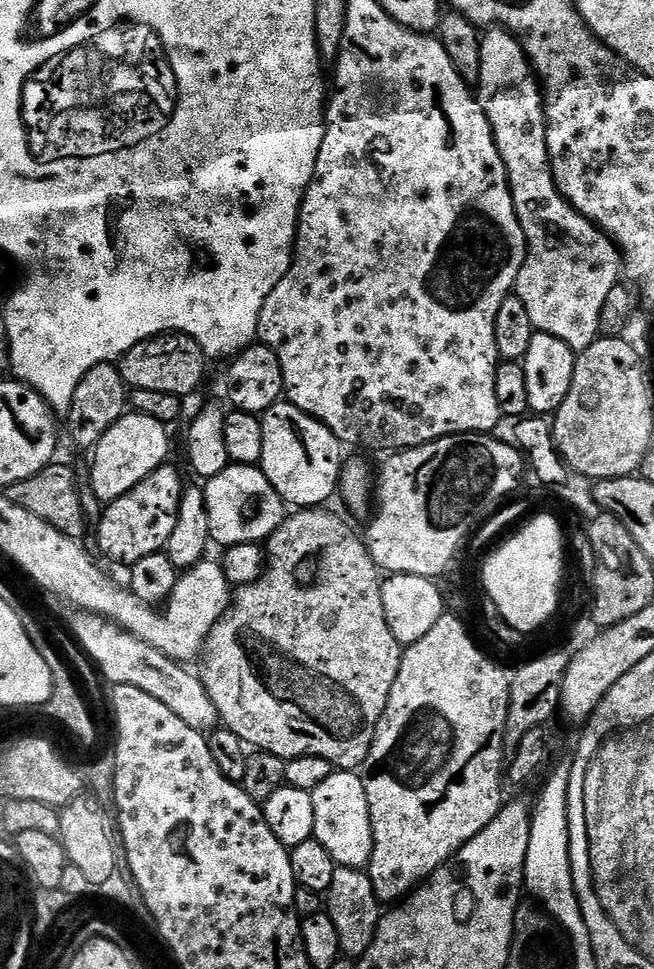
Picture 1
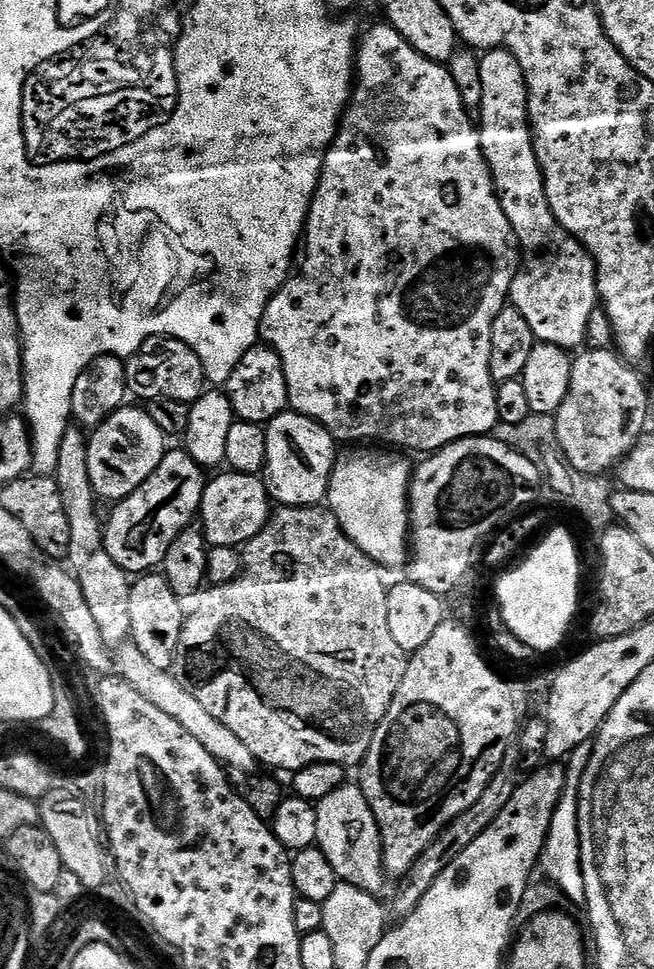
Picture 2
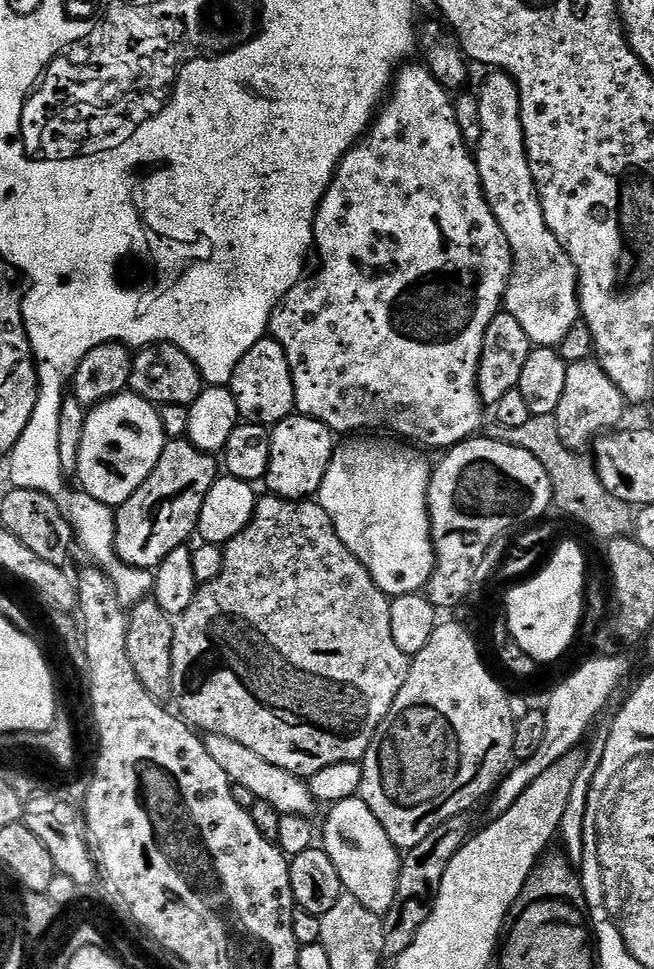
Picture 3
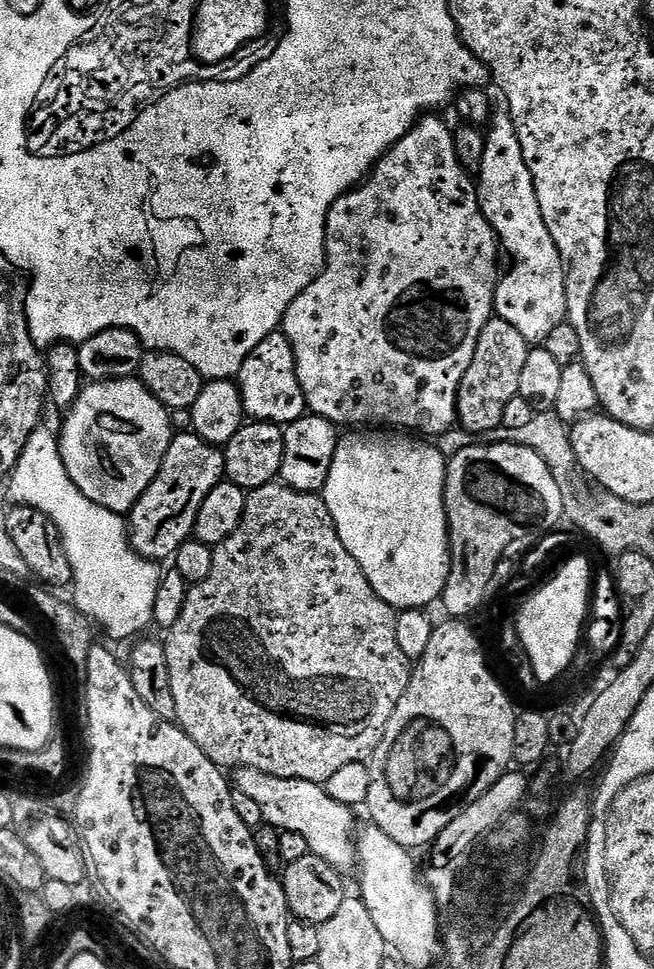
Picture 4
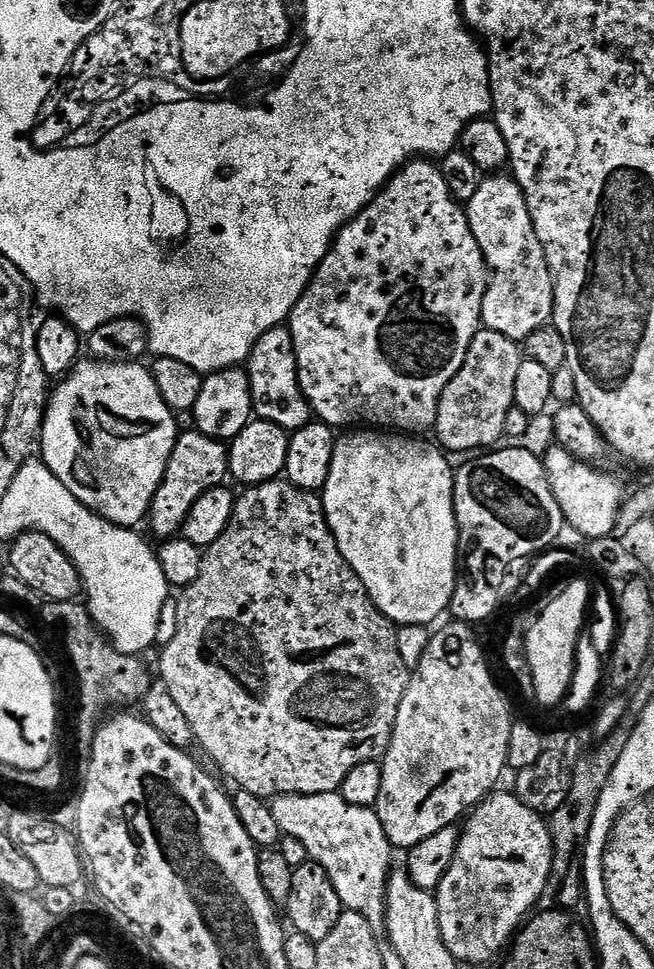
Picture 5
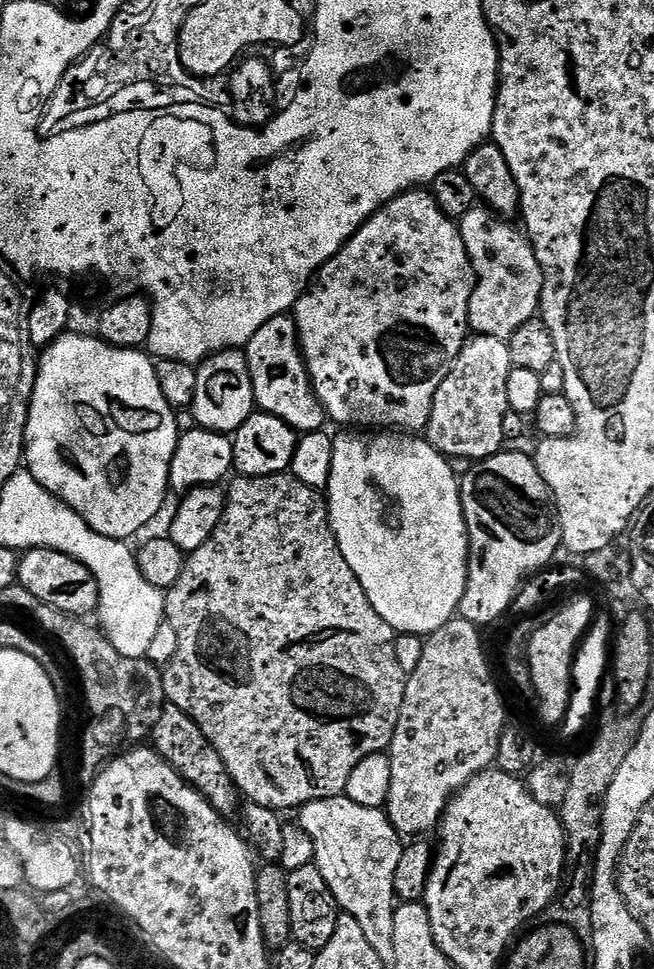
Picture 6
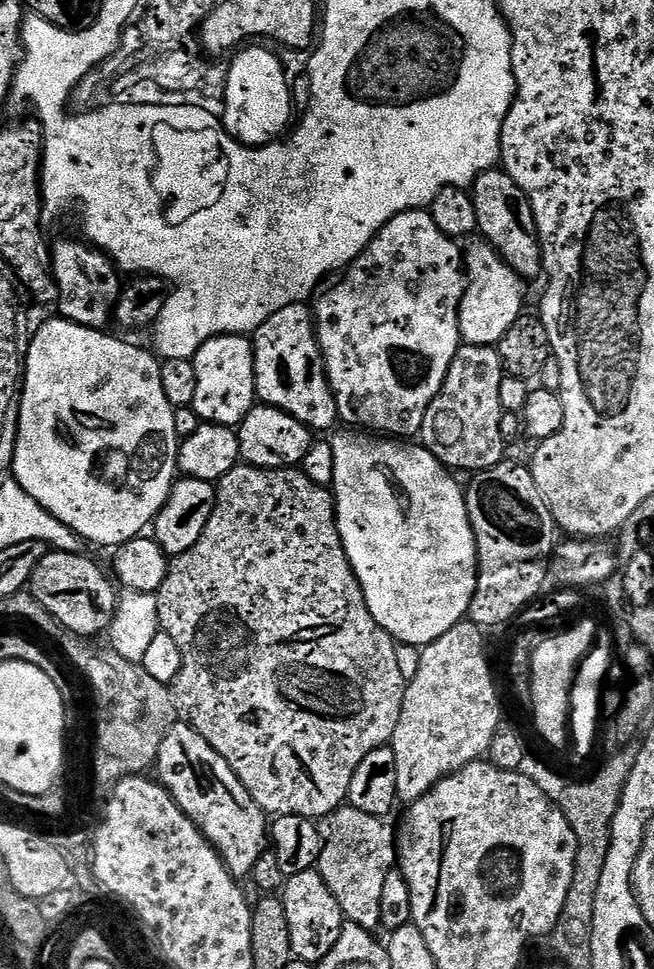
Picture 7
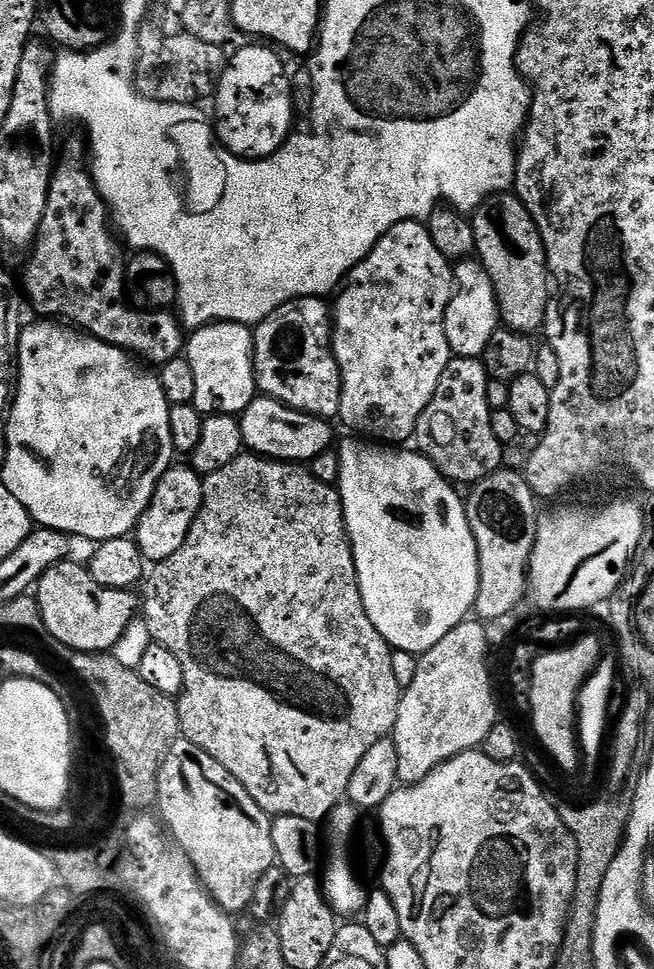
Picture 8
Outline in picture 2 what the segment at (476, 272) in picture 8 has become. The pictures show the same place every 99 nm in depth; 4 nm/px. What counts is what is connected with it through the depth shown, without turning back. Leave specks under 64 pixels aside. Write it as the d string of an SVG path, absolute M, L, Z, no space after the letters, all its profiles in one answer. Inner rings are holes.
M489 48L480 56L480 65L482 66L482 106L478 113L480 148L492 174L496 197L500 199L502 210L506 218L510 218L510 226L514 226L514 234L520 239L520 247L526 253L520 271L512 283L511 307L516 308L518 314L526 318L526 322L530 322L530 330L534 330L539 343L553 344L565 350L573 350L572 348L576 347L579 349L588 339L590 314L594 313L598 306L596 264L592 260L592 255L585 252L583 246L558 222L546 198L544 175L534 150L532 124L528 120L528 83L518 58L514 58L514 54L510 54L505 48Z

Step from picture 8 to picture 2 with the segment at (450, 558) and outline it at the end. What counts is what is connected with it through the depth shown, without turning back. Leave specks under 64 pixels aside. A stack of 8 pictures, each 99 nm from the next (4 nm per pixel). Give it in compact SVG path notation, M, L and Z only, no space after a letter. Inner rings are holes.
M352 446L349 452L341 451L332 468L326 504L336 515L342 530L366 553L381 569L403 569L410 559L410 525L408 523L408 489L412 482L413 465L407 464L400 455L392 450L371 452L368 446Z

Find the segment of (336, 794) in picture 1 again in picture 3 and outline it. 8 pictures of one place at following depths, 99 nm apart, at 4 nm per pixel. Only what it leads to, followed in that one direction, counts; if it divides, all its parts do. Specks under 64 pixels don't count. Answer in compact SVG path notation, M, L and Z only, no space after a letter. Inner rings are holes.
M359 795L331 805L327 812L324 832L322 828L322 847L338 870L338 878L342 878L345 893L358 898L366 910L385 914L394 906L401 853L390 842L386 830L382 830L382 822L374 818L374 810L370 810L370 806L366 806Z

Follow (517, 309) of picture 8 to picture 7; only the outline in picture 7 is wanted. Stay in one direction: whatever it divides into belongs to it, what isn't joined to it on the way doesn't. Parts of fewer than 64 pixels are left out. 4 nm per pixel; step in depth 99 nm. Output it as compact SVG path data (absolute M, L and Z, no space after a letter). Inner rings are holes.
M503 167L486 170L475 180L470 189L474 202L474 214L478 214L478 232L522 278L540 276L542 257L540 255L540 235L534 222L534 210L528 195L510 178Z

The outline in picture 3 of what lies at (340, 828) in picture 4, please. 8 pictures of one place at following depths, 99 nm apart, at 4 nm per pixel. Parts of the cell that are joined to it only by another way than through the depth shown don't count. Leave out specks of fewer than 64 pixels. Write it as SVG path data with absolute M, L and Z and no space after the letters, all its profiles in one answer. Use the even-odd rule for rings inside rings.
M205 735L203 741L206 750L210 750L210 758L214 758L214 762L218 762L222 770L226 770L233 785L240 787L241 784L252 795L252 798L270 803L281 816L311 817L313 815L312 792L301 777L282 770L282 766L274 766L274 762L266 762L266 758L258 758L258 754L254 754L254 750L246 750L242 742L210 735Z

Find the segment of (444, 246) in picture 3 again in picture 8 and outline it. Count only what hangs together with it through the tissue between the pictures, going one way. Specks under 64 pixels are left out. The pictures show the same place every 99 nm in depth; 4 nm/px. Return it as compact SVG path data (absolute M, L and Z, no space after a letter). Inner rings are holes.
M419 220L398 222L398 226L394 226L390 229L374 246L374 250L370 250L370 254L367 258L362 262L358 262L358 266L354 266L354 270L347 276L342 285L342 291L335 297L335 299L337 298L336 304L334 300L334 331L332 333L332 349L336 354L336 360L340 366L339 419L341 421L344 420L346 427L353 428L353 430L356 431L353 433L363 434L365 437L371 438L376 442L400 442L396 440L411 441L413 437L415 437L418 418L422 418L426 406L434 398L434 394L438 390L438 382L442 378L442 370L446 370L449 360L453 357L450 346L446 342L446 330L444 329L446 310L452 301L453 291L453 261L444 257L442 250L438 250L438 246L434 246L434 238L430 234L427 223Z

